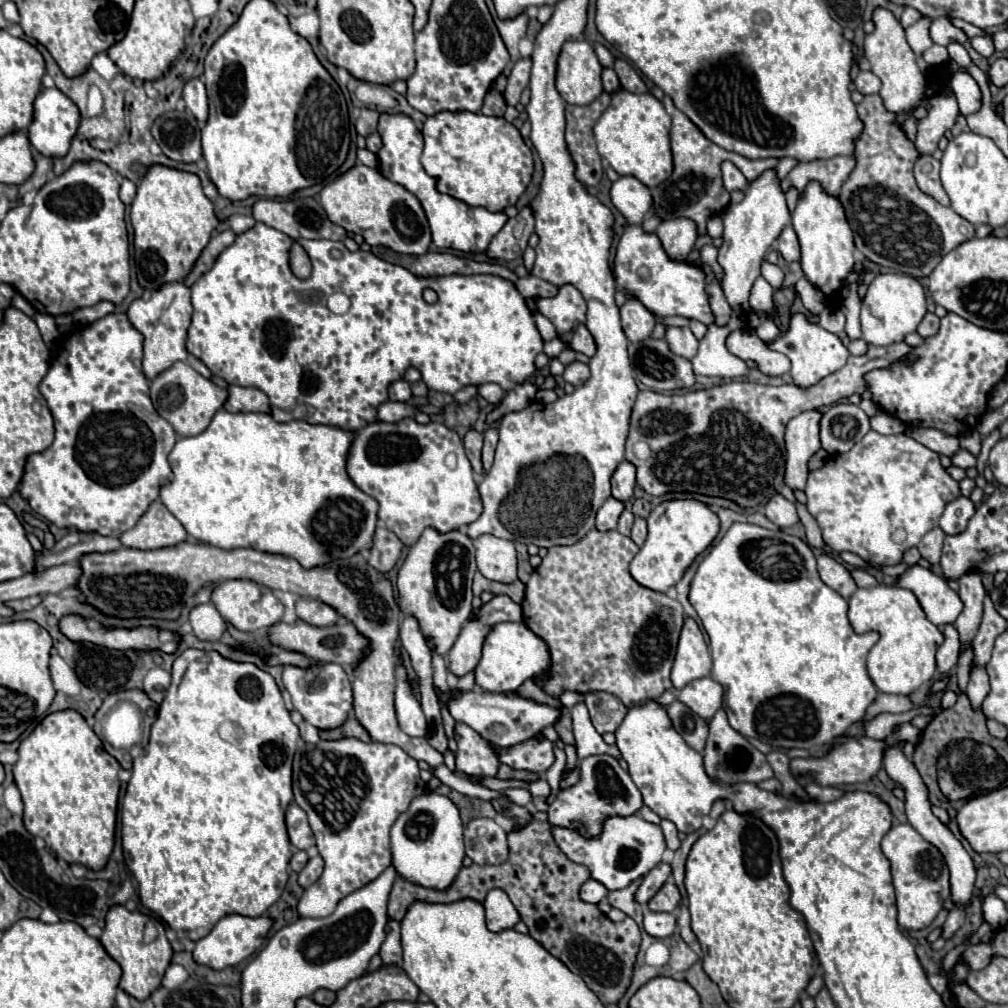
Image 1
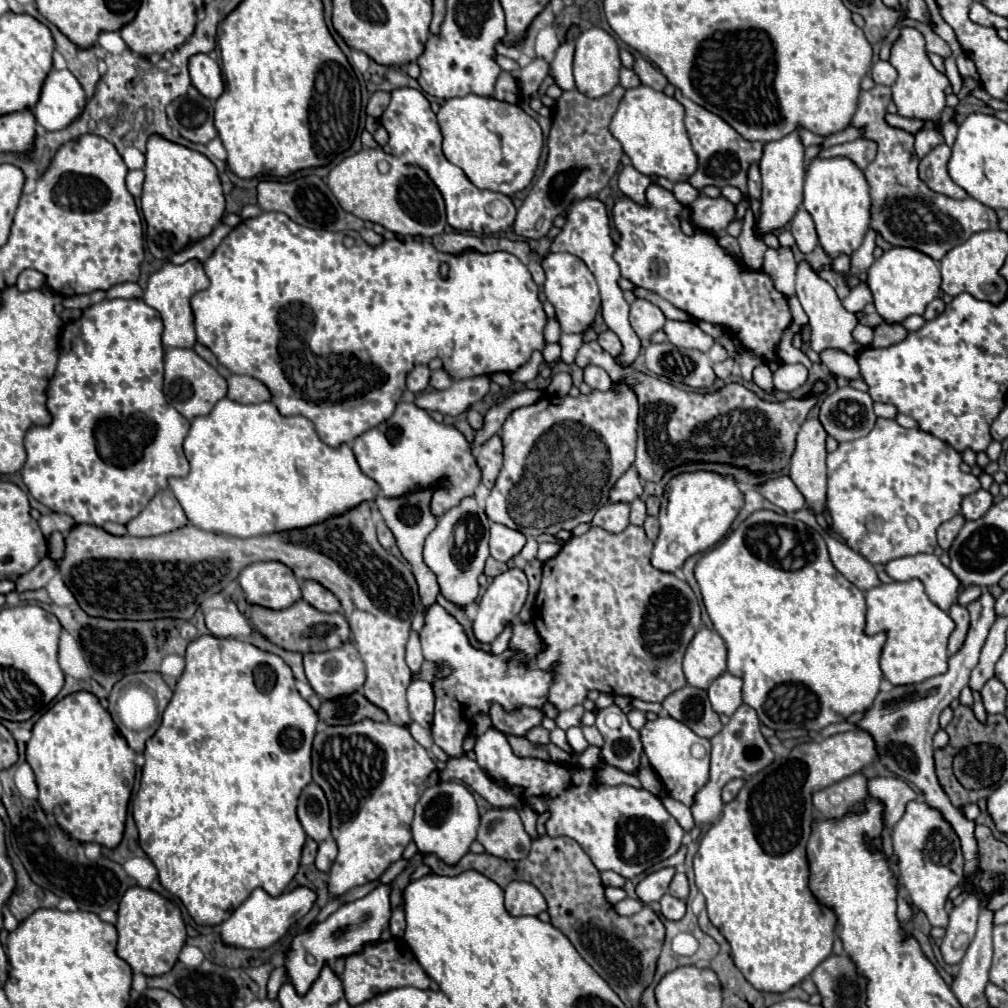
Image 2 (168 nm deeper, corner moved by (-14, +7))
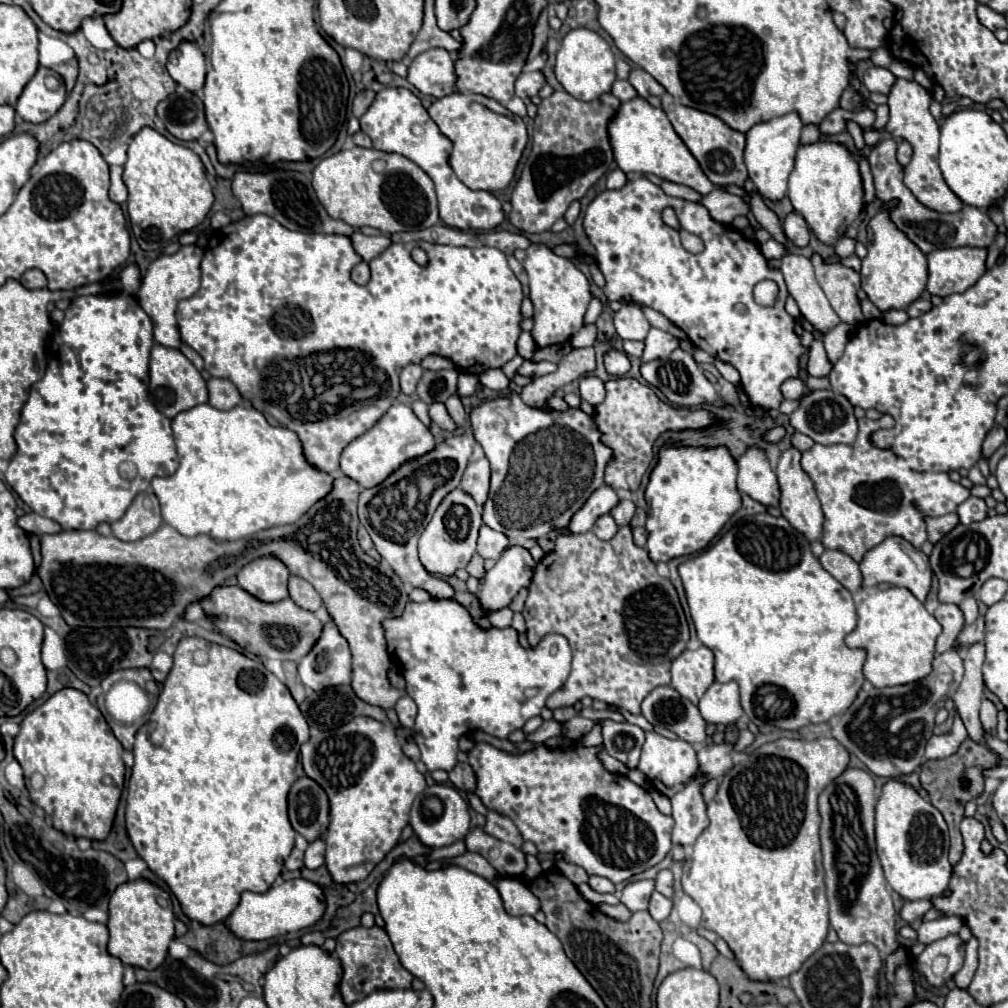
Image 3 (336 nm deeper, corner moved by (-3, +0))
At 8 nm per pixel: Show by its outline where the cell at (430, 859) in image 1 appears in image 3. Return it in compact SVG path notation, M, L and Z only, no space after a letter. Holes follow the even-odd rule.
M436 783L432 787L426 787L414 799L414 805L412 805L412 811L410 811L410 827L414 829L414 833L420 839L420 843L426 845L426 847L446 847L446 845L452 845L456 841L464 839L468 829L470 829L468 803L450 785Z

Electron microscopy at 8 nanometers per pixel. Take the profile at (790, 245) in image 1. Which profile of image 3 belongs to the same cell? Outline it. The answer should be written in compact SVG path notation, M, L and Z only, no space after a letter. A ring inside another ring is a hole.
M790 213L784 223L782 223L782 229L784 229L784 235L786 239L796 245L796 247L806 247L808 241L810 241L810 231L808 231L808 225L806 221L798 215L798 213Z

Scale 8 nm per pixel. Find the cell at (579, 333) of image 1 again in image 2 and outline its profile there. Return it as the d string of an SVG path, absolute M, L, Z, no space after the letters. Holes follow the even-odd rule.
M605 330L605 332L601 332L599 334L599 338L597 338L597 342L599 342L599 346L603 348L603 350L607 350L611 356L619 356L621 352L623 352L623 346L621 346L621 340L611 332L611 330Z

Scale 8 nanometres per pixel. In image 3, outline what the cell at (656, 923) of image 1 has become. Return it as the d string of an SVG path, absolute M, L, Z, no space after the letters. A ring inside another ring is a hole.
M658 891L652 893L652 899L650 899L650 907L648 907L650 915L656 919L656 921L664 921L670 911L672 911L672 901L666 899L664 895L660 895Z

